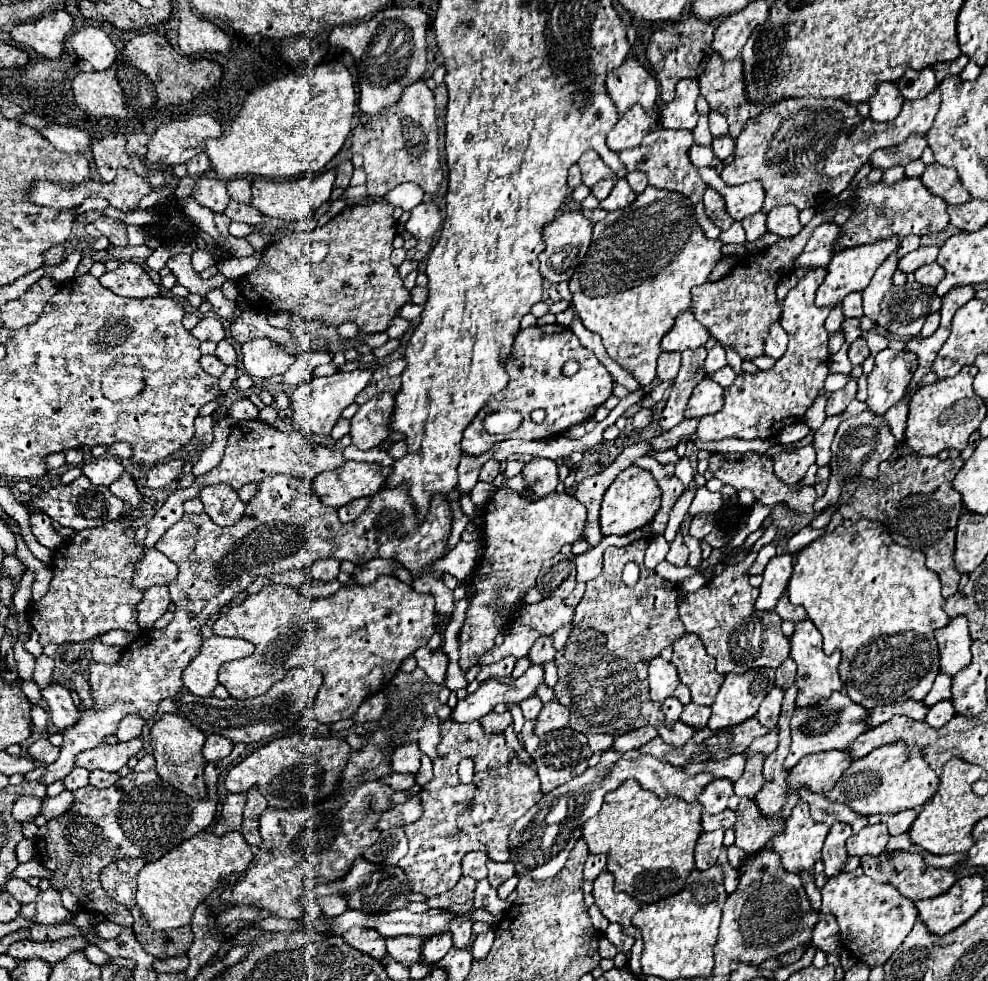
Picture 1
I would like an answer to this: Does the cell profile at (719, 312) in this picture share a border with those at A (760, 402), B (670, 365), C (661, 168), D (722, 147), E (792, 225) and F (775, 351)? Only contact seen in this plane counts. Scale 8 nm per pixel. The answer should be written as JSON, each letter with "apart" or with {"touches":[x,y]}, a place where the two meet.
{"A":{"touches":[781,310]},"B":"apart","C":"apart","D":"apart","E":{"touches":[792,236]},"F":{"touches":[768,334]}}

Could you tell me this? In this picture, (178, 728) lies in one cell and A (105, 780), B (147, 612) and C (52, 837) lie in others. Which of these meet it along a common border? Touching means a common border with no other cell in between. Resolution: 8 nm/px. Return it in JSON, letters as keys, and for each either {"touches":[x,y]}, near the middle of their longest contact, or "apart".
{"A":"apart","B":"apart","C":{"touches":[159,775]}}

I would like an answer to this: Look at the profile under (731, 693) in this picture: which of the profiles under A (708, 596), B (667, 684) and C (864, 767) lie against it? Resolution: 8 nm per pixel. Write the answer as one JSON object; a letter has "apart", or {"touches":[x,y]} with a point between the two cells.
{"A":{"touches":[749,669]},"B":"apart","C":"apart"}

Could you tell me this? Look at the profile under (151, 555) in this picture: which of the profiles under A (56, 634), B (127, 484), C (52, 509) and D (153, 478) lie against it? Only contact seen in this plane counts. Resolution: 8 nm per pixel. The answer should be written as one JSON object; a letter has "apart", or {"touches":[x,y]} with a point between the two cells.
{"A":{"touches":[133,573]},"B":"apart","C":"apart","D":"apart"}

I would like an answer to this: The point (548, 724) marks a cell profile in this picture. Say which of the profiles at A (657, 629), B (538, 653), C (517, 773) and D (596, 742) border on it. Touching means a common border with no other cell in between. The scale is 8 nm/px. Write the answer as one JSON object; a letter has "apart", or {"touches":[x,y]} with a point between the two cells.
{"A":{"touches":[567,708]},"B":"apart","C":"apart","D":"apart"}

